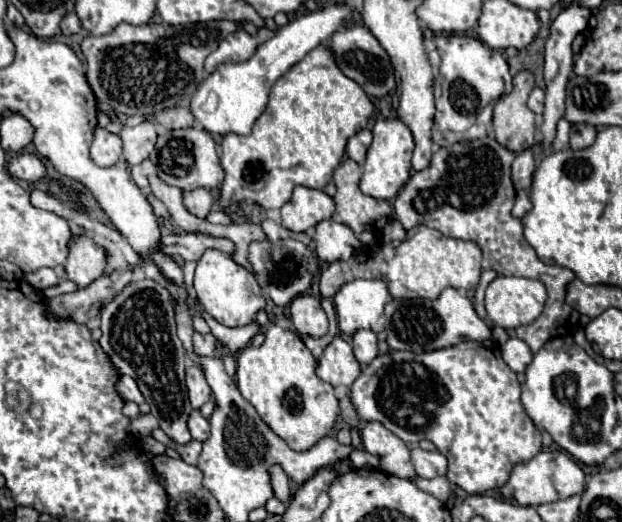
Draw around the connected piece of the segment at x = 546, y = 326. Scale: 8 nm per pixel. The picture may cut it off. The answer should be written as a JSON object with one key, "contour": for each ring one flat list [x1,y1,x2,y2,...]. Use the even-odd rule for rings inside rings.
{"contour":[[492,135,472,143,454,143,450,147,442,147,434,153,428,169,412,173,408,183,394,199,394,211,406,231,414,225,426,225,438,229,446,237,474,241,482,249,484,269,494,269,498,275,540,279,548,291,546,307,534,323,516,329,516,337,520,337,530,351,536,353,552,337,574,335,578,329,580,313,566,307,564,301,568,285,576,279,576,275,570,269,542,263,524,239,520,219,512,217,510,211,516,191,510,181,510,165,514,157,516,155,504,149]]}

